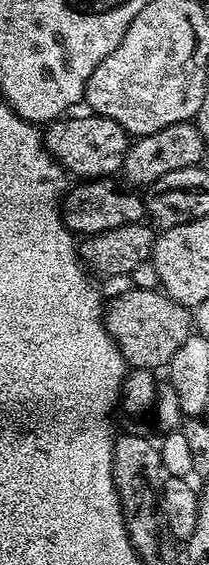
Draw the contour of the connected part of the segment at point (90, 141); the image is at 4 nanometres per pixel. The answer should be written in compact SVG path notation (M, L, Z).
M68 115L63 119L57 119L47 126L44 134L44 145L48 152L52 154L55 160L60 162L60 166L64 168L73 178L76 179L108 179L113 176L112 172L119 170L123 166L128 147L130 144L130 134L126 132L118 123L114 123L114 119L106 119L105 117L97 117L95 115L87 115L88 117L72 117L76 115Z

